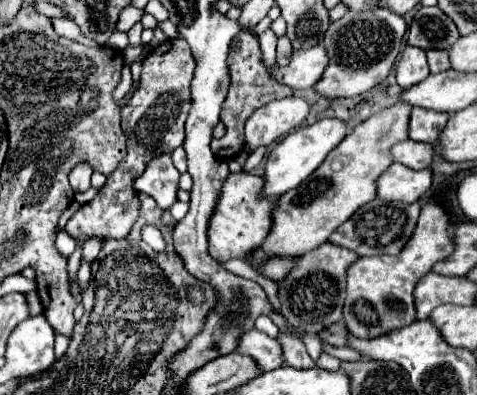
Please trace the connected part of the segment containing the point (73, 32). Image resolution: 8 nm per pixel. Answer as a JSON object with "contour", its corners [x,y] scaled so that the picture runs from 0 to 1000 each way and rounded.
{"contour":[[[107,46],[107,61],[111,61],[111,71],[115,71],[115,81],[119,81],[124,91],[149,96],[149,101],[170,106],[170,111],[178,111],[178,116],[203,116],[195,101],[178,101],[178,96],[166,86],[166,71],[153,66],[140,46]]]}

